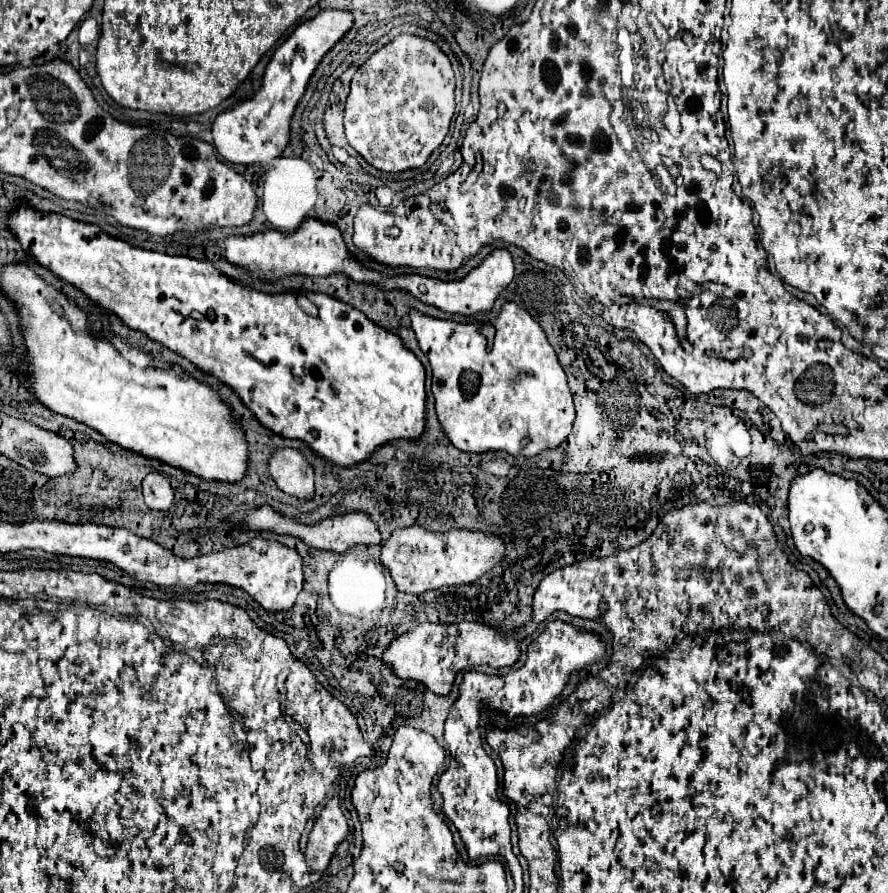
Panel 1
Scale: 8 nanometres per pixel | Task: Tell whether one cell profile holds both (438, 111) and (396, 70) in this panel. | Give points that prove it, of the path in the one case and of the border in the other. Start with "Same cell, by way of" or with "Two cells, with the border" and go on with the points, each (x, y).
Same cell, by way of (425, 83)

